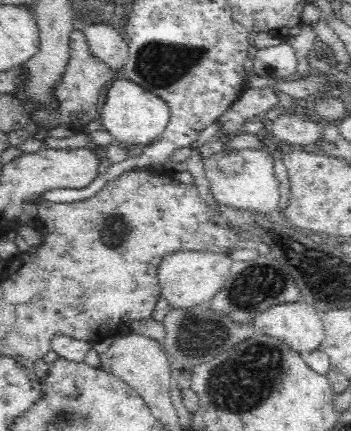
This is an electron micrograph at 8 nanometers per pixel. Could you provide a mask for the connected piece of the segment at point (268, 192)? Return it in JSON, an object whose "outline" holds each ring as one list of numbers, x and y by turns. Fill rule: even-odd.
{"outline":[[224,148,205,159,205,176,218,204,267,215,276,210,279,204,279,183,273,172,275,156,265,149]]}

